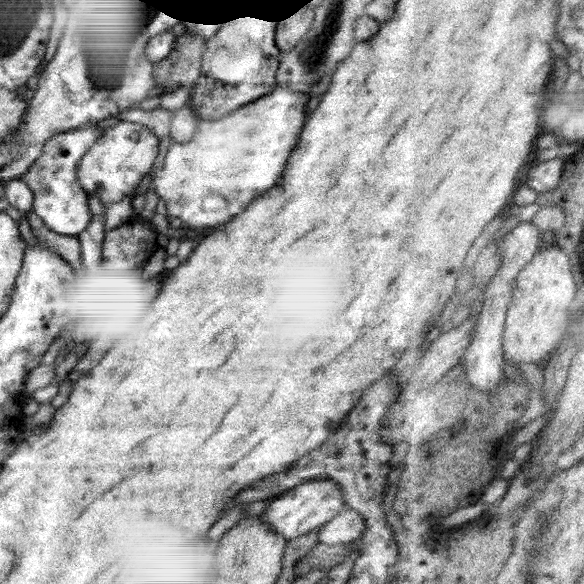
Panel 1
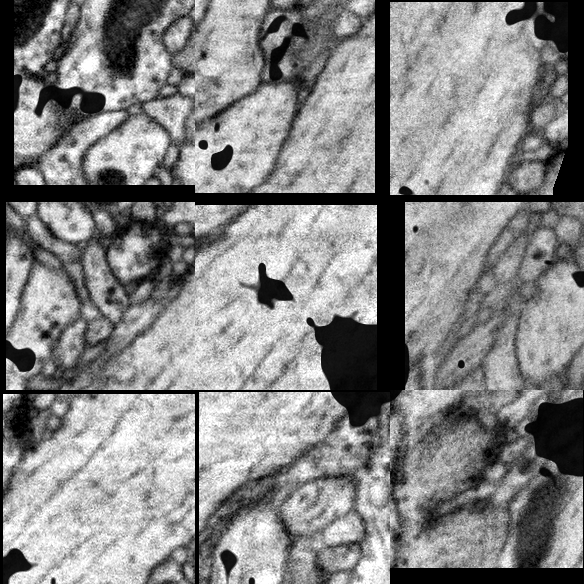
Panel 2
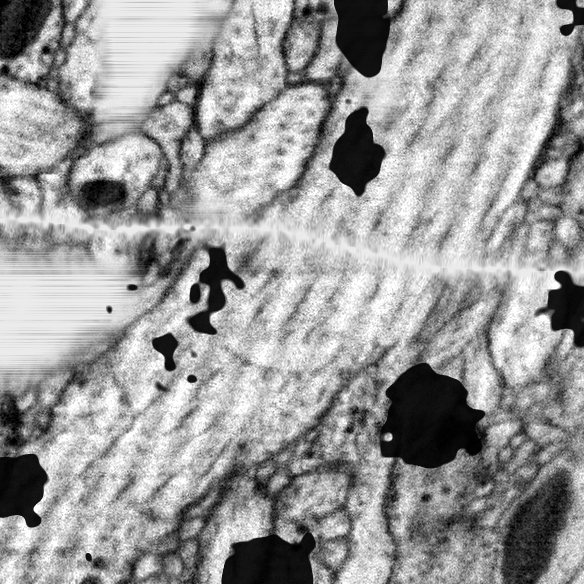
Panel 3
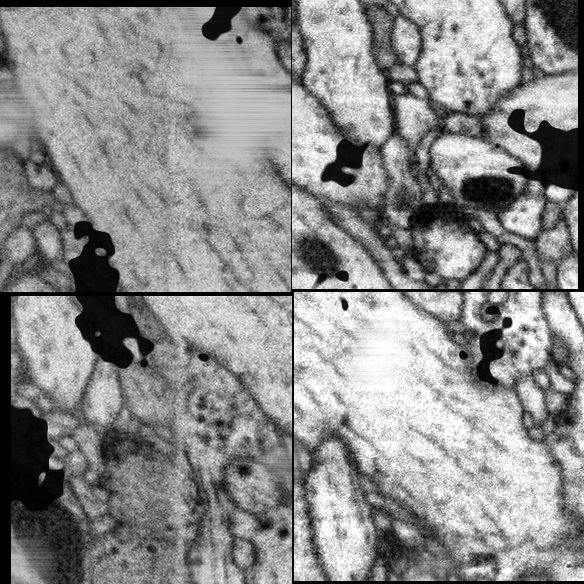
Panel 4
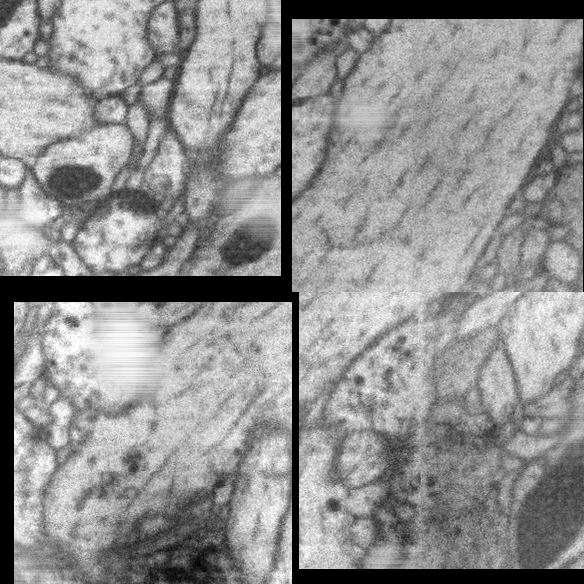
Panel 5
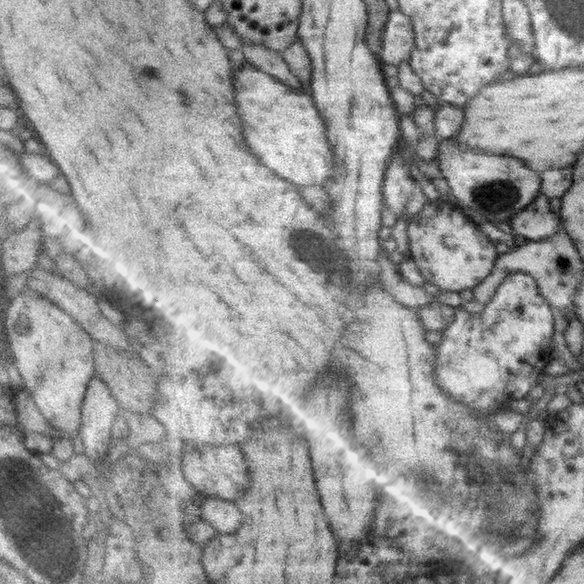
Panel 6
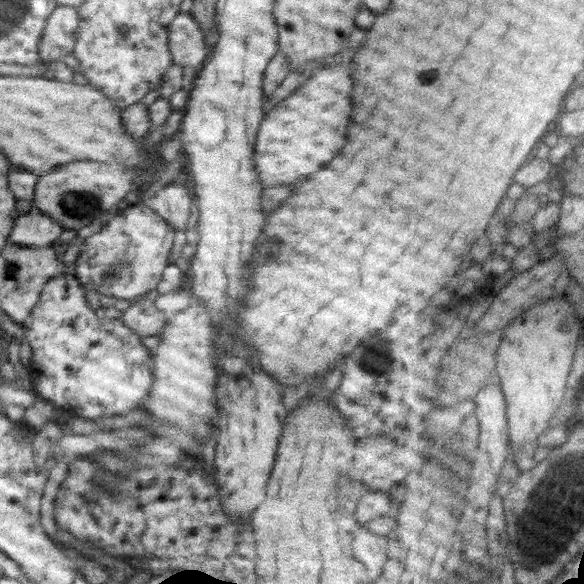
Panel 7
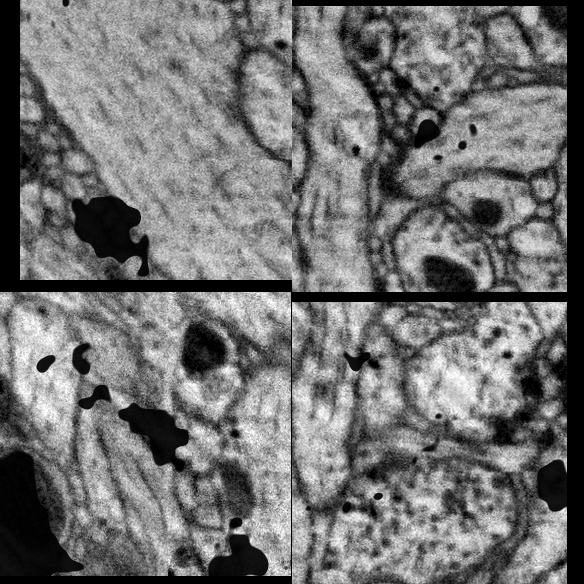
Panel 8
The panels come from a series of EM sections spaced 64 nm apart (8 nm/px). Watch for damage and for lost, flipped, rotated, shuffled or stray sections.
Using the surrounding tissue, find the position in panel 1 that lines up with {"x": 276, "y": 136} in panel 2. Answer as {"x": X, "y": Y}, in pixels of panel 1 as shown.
{"x": 291, "y": 138}

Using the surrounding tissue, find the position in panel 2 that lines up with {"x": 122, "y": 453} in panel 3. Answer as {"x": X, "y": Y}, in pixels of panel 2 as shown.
{"x": 135, "y": 457}

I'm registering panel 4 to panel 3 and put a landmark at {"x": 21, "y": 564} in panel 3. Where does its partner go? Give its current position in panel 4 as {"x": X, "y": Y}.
{"x": 553, "y": 560}

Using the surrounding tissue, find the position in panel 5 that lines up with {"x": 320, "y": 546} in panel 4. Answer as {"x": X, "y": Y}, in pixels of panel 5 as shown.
{"x": 278, "y": 560}

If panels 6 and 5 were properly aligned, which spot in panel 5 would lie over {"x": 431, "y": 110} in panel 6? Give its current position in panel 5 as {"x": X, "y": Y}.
{"x": 135, "y": 97}

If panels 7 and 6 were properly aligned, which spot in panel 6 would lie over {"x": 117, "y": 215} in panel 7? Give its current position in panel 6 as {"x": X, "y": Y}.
{"x": 461, "y": 211}

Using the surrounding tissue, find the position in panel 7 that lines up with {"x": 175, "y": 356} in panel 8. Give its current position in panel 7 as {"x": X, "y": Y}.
{"x": 406, "y": 364}

